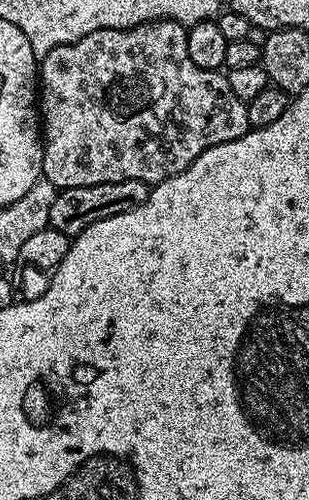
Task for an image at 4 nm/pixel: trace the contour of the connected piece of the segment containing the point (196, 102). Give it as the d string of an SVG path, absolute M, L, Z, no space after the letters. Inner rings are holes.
M156 21L141 25L136 29L98 29L95 33L75 41L72 45L58 45L55 50L48 53L41 61L41 132L45 138L43 143L43 177L55 184L56 190L72 189L73 187L89 187L97 183L117 183L118 181L128 181L129 179L137 179L138 181L146 181L148 183L162 183L166 177L177 177L181 171L185 171L194 161L200 160L203 154L211 150L215 145L221 143L229 143L233 139L243 137L251 129L249 123L249 115L247 114L247 102L237 99L237 95L233 95L233 89L229 87L226 76L222 72L214 69L202 69L197 67L187 54L187 29L180 25L178 21Z

